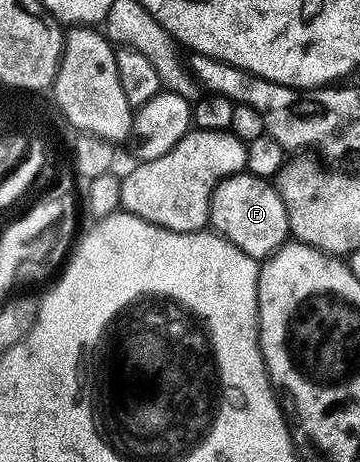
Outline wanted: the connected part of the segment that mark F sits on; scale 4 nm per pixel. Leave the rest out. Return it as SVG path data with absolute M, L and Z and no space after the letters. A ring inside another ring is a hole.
M246 173L222 180L212 195L210 226L224 239L229 240L241 253L256 261L266 261L275 252L283 248L283 244L291 239L289 213L285 213L285 201L281 201L278 190L268 180L259 179Z

